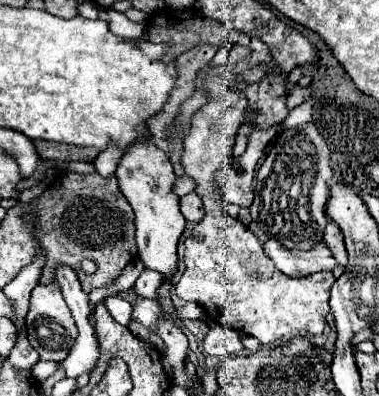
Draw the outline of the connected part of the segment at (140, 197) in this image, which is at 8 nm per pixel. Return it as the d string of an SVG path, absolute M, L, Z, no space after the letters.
M135 143L117 165L115 177L121 193L135 211L135 235L143 265L163 273L165 277L173 275L177 269L177 241L185 229L185 219L179 211L179 197L173 193L175 173L167 153L153 143Z

